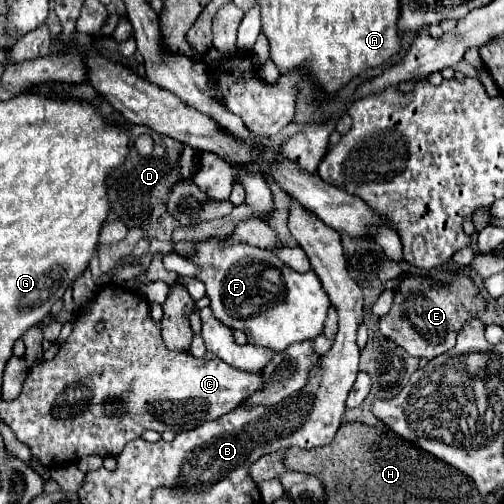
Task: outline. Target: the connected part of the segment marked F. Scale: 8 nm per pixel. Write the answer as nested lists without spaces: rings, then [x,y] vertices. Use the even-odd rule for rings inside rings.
[[[215,238],[199,242],[197,256],[191,260],[201,266],[197,278],[205,282],[211,310],[225,326],[245,332],[249,344],[275,352],[323,334],[331,302],[313,270],[299,274],[263,248],[247,244],[221,248],[219,242]]]

